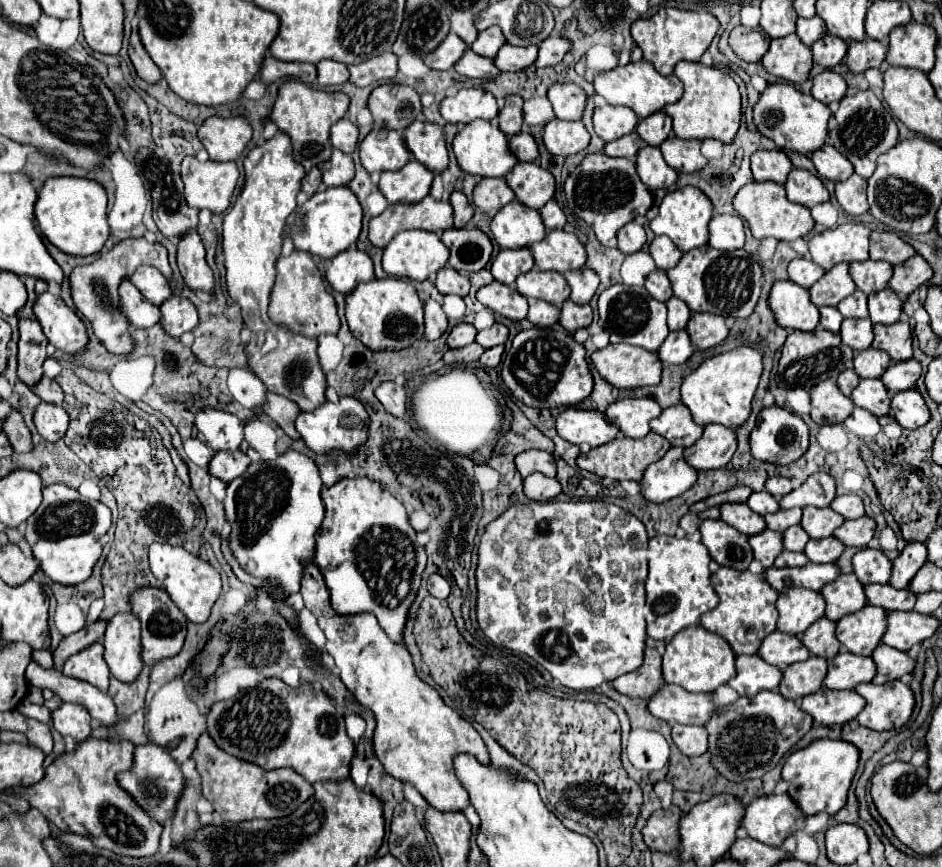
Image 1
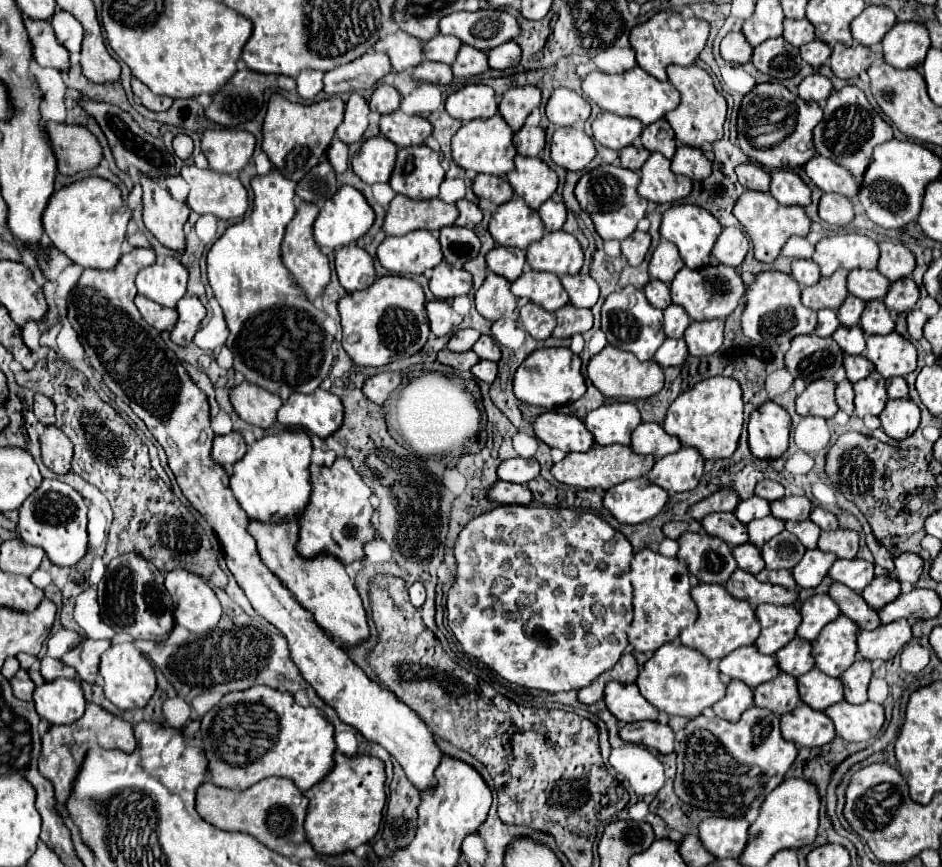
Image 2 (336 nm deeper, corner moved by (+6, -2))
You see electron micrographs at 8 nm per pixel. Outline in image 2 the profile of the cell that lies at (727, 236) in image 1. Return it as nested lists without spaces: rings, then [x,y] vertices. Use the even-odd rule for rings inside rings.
[[[722,228],[714,248],[712,248],[712,256],[726,266],[734,266],[738,268],[744,260],[748,252],[748,238],[744,236],[742,230],[738,228]]]

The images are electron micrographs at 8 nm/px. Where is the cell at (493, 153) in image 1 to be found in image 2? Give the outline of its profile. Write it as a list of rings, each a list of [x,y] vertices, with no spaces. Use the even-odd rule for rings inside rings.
[[[494,116],[488,120],[470,120],[466,122],[452,138],[452,158],[464,170],[474,170],[476,174],[494,174],[502,176],[514,168],[516,148],[512,144],[512,130],[504,122],[502,116]]]

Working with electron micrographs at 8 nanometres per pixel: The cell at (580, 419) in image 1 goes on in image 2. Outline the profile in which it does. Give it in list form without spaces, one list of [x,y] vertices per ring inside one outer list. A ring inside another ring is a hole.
[[[546,412],[534,422],[536,436],[550,448],[560,448],[562,452],[586,452],[594,446],[594,436],[588,432],[582,420],[576,416]]]

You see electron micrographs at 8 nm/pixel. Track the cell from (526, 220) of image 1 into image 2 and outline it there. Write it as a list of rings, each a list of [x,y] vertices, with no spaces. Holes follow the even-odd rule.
[[[518,196],[496,208],[488,230],[500,246],[512,246],[520,250],[528,248],[522,244],[536,242],[544,236],[544,226],[538,212],[526,206],[526,202],[522,202]]]

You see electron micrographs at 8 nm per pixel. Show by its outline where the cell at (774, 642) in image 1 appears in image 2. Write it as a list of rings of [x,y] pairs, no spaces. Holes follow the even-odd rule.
[[[754,644],[742,646],[732,654],[728,654],[726,658],[720,660],[718,668],[722,674],[738,678],[746,682],[750,688],[756,688],[762,682],[768,682],[780,674],[776,658],[762,654]]]

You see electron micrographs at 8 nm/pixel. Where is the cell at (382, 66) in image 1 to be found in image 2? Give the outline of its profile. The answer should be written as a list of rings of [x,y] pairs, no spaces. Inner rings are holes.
[[[366,52],[364,56],[338,66],[324,74],[324,92],[342,94],[342,92],[358,92],[372,88],[380,78],[384,78],[392,70],[386,54]]]

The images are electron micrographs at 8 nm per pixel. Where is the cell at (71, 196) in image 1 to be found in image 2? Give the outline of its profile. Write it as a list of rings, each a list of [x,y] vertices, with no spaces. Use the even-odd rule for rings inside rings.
[[[88,176],[54,192],[44,208],[42,226],[54,246],[72,262],[84,268],[114,268],[120,260],[120,244],[126,238],[126,224],[132,218],[120,190],[110,180]]]

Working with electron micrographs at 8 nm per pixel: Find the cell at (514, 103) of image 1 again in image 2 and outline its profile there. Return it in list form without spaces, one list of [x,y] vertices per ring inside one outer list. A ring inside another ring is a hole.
[[[518,86],[518,88],[510,88],[502,100],[500,100],[500,116],[508,122],[508,126],[518,132],[524,126],[526,116],[538,108],[540,104],[540,90],[536,86]]]

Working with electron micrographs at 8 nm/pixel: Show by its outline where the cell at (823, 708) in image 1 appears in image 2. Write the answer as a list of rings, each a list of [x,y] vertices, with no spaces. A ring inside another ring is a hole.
[[[798,704],[794,712],[782,716],[782,736],[800,746],[824,746],[834,736],[834,722],[820,710],[812,710],[810,706]]]

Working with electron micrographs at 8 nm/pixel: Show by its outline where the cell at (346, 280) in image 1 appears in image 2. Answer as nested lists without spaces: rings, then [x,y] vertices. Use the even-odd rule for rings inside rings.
[[[356,244],[342,246],[336,252],[334,268],[336,268],[336,274],[338,274],[338,280],[340,280],[342,288],[346,288],[348,292],[364,290],[376,278],[372,256],[366,250],[358,248]]]

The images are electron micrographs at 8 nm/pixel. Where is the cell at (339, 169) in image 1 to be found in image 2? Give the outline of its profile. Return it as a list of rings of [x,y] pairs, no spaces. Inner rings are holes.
[[[334,138],[326,154],[328,154],[328,160],[330,160],[336,174],[346,172],[346,168],[348,168],[348,146],[342,140]]]

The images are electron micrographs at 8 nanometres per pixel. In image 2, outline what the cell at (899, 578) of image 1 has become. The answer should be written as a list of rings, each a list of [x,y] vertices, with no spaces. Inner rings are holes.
[[[876,576],[866,590],[862,590],[862,598],[876,610],[884,608],[900,594],[900,582],[896,576]]]

